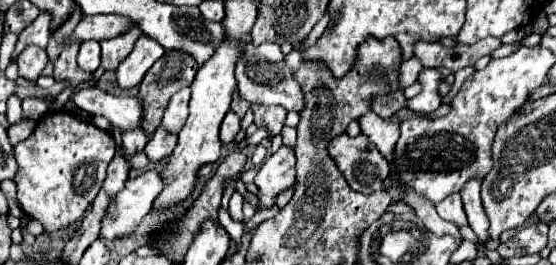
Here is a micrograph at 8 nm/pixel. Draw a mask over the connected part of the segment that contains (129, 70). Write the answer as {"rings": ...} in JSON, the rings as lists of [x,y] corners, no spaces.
{"rings":[[[140,36],[138,42],[134,44],[134,50],[128,54],[128,58],[124,62],[120,62],[118,70],[116,70],[116,82],[122,90],[130,90],[140,86],[144,74],[148,72],[148,68],[164,54],[164,48],[160,44],[156,44],[152,38],[148,36]]]}

